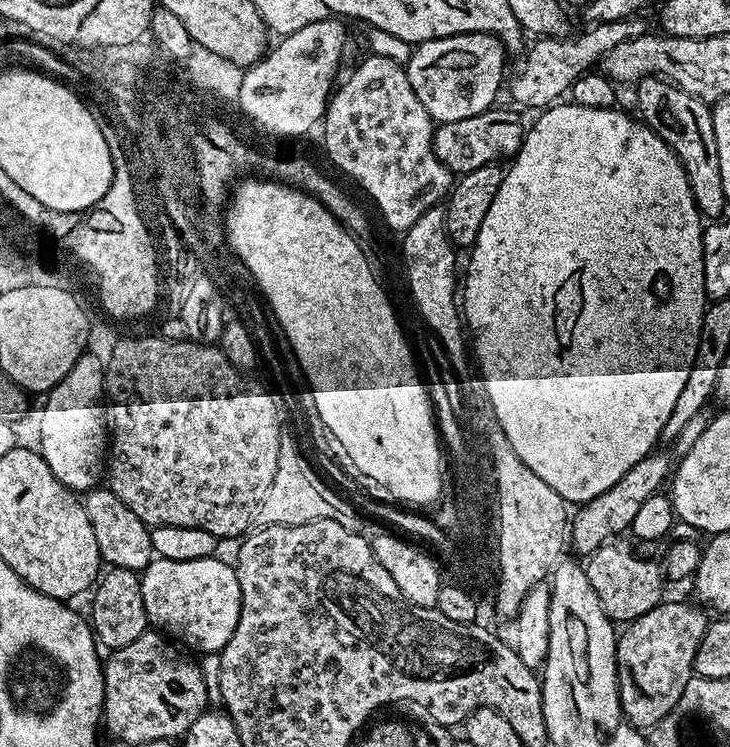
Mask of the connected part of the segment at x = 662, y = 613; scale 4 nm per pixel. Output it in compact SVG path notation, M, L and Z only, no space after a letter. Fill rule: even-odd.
M665 599L654 606L654 610L631 621L625 632L623 629L619 633L616 681L620 687L620 705L624 717L638 729L650 730L662 722L662 718L673 715L679 709L686 682L694 675L694 658L708 629L710 616L703 607L692 604Z

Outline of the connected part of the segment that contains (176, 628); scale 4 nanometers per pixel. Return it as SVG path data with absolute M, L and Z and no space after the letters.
M221 557L191 559L177 562L173 559L154 558L141 573L142 596L146 605L148 621L157 629L167 630L171 637L184 640L202 654L218 654L233 637L241 612L241 588L235 567L220 560Z

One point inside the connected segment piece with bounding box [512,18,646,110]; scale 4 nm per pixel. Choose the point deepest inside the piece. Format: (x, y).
(549, 69)

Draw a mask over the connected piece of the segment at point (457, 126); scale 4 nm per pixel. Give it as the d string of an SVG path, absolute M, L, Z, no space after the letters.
M493 106L487 112L474 114L474 118L458 118L458 122L437 123L432 133L432 145L434 154L438 154L438 162L445 164L453 174L463 174L478 170L478 166L483 164L504 162L515 157L524 139L524 125L522 126L521 120L514 113L500 107Z

